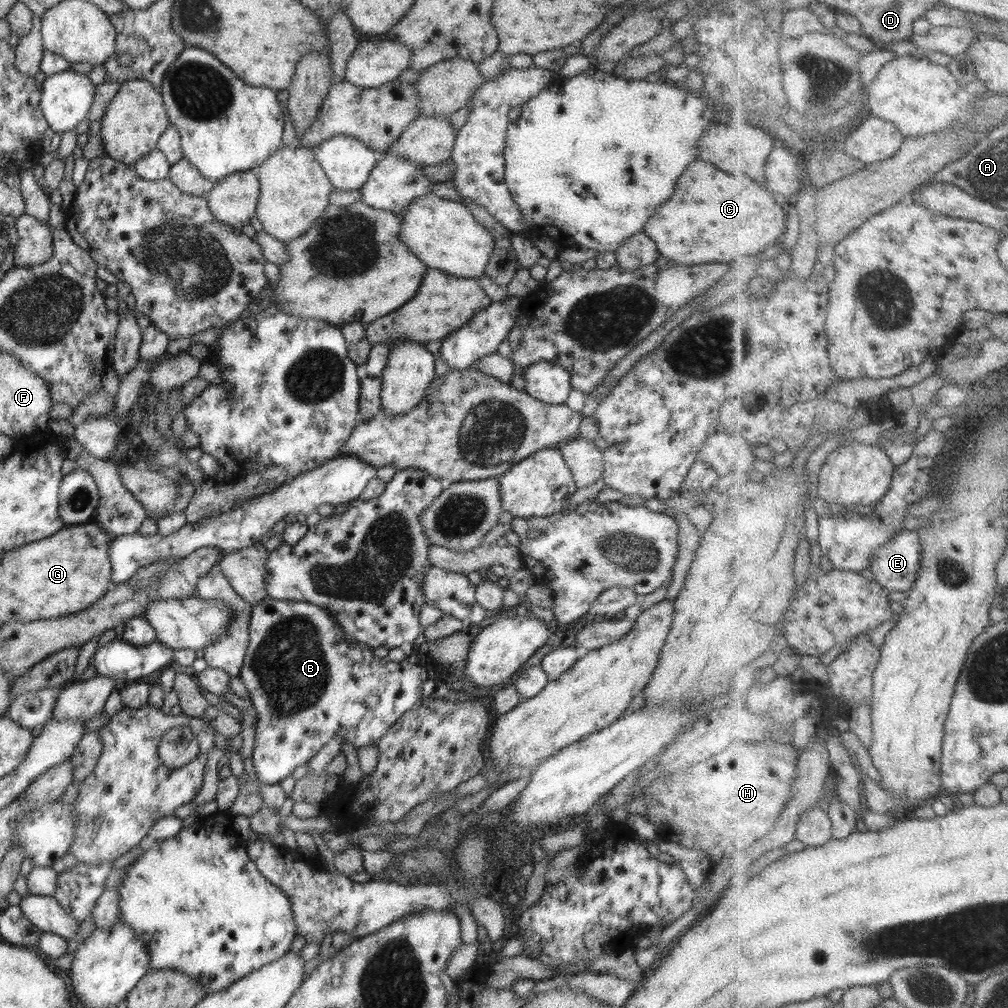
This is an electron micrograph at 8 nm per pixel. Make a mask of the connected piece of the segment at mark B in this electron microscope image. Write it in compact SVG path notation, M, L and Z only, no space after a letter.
M270 596L253 606L249 622L249 645L244 664L242 665L239 677L245 684L250 694L253 710L255 711L256 738L252 752L252 762L256 776L264 784L279 784L284 778L292 775L298 765L307 764L309 760L332 738L340 738L342 743L352 744L358 750L361 746L377 747L378 741L386 735L386 731L397 723L397 720L408 712L422 697L422 685L428 680L426 668L418 665L413 660L404 659L400 662L389 662L384 658L374 655L371 646L353 641L343 635L341 626L330 614L329 610L320 608L316 604L306 602L294 602L290 600L274 600Z

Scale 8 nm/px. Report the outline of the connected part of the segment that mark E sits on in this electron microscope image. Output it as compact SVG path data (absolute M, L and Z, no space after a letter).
M904 531L874 553L870 568L873 578L889 592L908 592L917 583L922 555L920 533Z

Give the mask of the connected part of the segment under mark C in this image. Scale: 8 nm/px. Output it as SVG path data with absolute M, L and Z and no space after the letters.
M694 162L676 180L674 194L654 210L643 231L656 243L659 255L691 266L758 254L788 232L786 222L788 213L760 182L742 174L726 174L706 162Z

